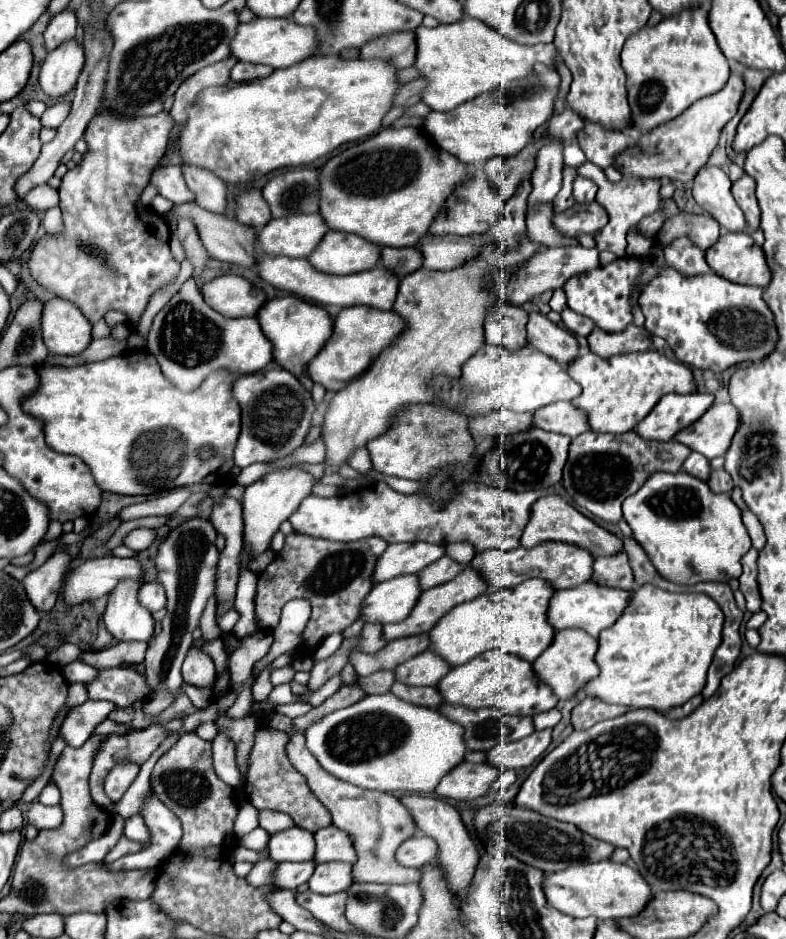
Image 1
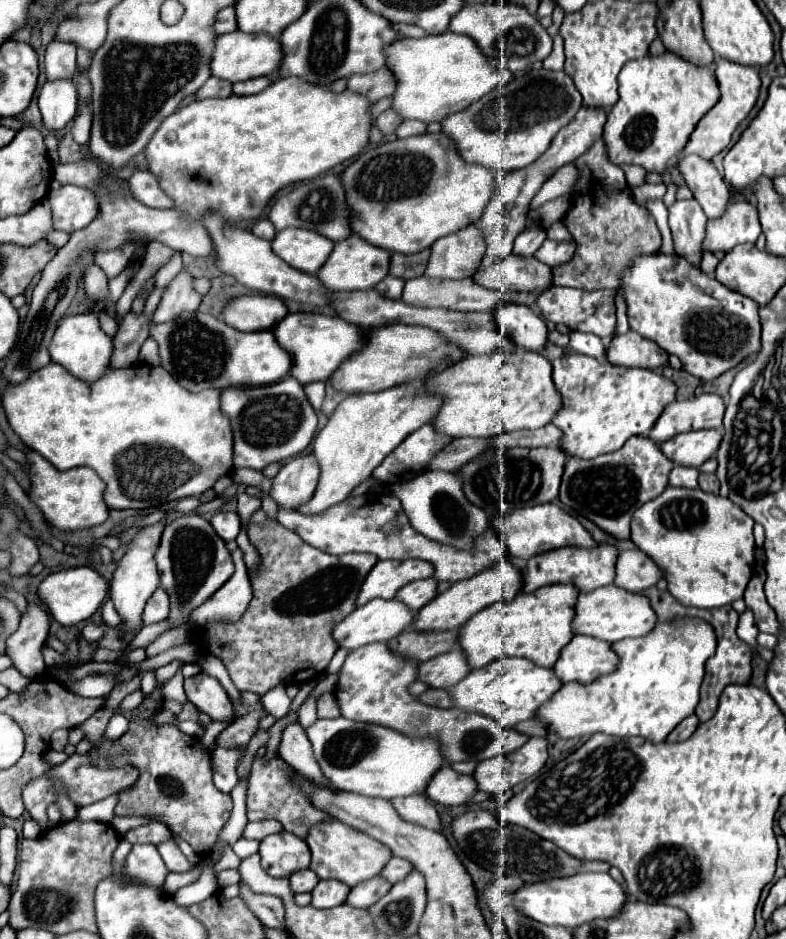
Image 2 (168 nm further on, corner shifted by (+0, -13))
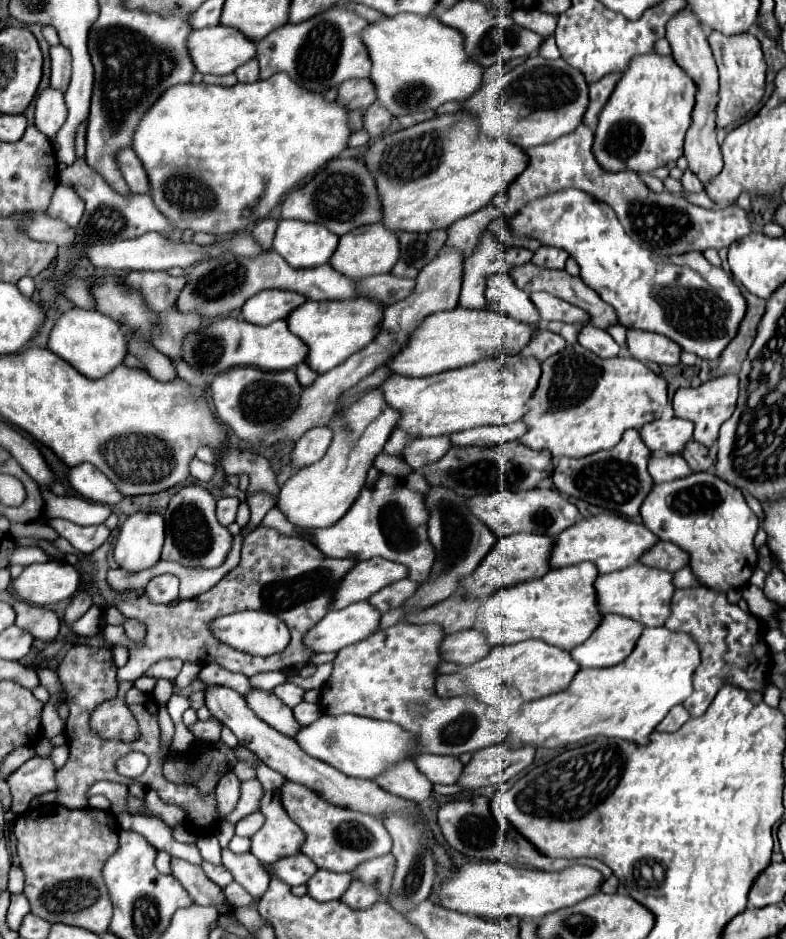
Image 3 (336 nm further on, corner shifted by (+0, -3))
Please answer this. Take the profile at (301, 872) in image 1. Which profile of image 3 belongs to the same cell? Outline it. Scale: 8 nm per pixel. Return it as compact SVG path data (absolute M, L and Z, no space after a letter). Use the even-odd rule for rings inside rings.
M303 854L287 856L287 858L271 864L271 868L273 868L273 874L279 876L289 886L307 884L307 880L317 872L317 866L311 860L307 860L307 856L303 856Z

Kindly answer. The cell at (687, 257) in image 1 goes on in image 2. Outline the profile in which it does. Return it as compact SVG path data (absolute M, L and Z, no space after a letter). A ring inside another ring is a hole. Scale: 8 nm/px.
M675 200L669 206L669 228L675 242L675 254L687 258L693 266L701 260L701 242L705 238L707 216L701 206L691 200Z

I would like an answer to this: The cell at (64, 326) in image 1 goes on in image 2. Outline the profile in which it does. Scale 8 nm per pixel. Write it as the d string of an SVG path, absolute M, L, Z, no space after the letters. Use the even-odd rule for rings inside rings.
M95 312L67 316L57 326L51 346L49 346L51 360L61 364L67 372L71 372L79 380L99 380L105 372L109 372L109 360L113 354L113 338L107 336L97 320Z

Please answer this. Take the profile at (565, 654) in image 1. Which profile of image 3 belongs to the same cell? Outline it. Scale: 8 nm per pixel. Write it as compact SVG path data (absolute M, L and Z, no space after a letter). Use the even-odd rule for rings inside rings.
M605 616L599 626L593 630L593 634L583 642L579 644L579 648L573 648L571 650L571 658L581 666L581 668L607 668L607 666L615 666L619 662L623 662L637 638L639 638L639 632L643 630L643 624L635 624L635 620L623 620L623 616Z

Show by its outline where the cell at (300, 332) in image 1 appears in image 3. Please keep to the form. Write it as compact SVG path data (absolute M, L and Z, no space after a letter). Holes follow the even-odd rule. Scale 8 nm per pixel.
M307 300L287 316L291 332L295 332L295 336L299 336L309 348L305 362L317 374L325 374L327 370L343 364L351 354L365 348L379 332L381 320L383 308L379 308L375 300L341 300L341 302Z

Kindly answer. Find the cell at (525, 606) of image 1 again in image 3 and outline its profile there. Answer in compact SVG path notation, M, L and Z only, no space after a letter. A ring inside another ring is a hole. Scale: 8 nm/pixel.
M577 564L549 570L541 578L497 590L483 602L475 628L489 640L491 648L537 638L569 652L585 642L601 620L599 610L595 608L595 578L597 572L593 564Z

